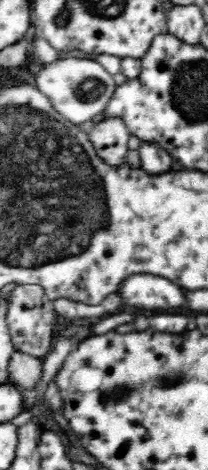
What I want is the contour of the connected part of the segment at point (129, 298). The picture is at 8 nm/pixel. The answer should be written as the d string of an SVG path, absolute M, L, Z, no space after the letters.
M141 273L125 279L115 293L121 294L127 306L165 312L168 308L179 308L185 304L183 290L161 276Z

